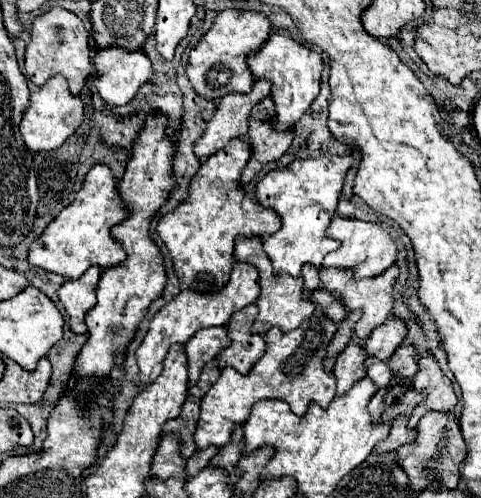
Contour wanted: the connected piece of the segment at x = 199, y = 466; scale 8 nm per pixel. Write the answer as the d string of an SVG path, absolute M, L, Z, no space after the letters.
M209 446L209 448L197 450L197 452L187 460L187 476L195 476L199 470L203 470L217 452L219 452L217 446Z

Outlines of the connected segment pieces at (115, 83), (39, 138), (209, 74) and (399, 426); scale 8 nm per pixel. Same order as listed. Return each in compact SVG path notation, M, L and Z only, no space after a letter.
M109 46L99 50L93 62L97 68L95 88L111 106L129 104L141 84L145 84L153 74L151 62L143 50Z
M53 76L37 92L31 94L31 104L21 122L21 136L29 150L55 150L59 148L83 122L83 100L69 92L67 78Z
M225 10L215 20L211 30L199 40L199 44L189 54L187 76L195 92L207 100L219 100L231 92L249 92L253 86L253 76L247 66L247 58L263 46L271 34L271 22L261 12L241 12Z
M409 414L397 416L393 420L393 426L391 426L389 436L383 442L379 442L373 452L393 452L393 450L397 450L397 448L413 442L415 436L417 436L417 430L415 428L409 428L407 426L407 420L409 420Z

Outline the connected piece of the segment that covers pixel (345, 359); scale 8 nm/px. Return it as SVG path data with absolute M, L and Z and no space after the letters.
M351 340L347 348L339 354L335 370L333 370L337 378L337 396L345 394L357 380L361 380L367 374L365 358L367 358L367 352L355 340Z

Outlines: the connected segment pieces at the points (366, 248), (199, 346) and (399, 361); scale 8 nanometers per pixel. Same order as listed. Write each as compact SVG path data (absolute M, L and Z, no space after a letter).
M335 216L329 234L341 242L341 246L335 252L329 252L323 260L323 266L343 266L343 268L357 268L355 278L371 278L375 274L381 274L387 270L391 264L397 260L397 244L391 238L391 234L369 220L357 220L357 218L345 218L345 216Z
M227 326L203 328L185 344L189 358L189 386L197 382L205 362L209 362L213 356L219 356L229 344L231 338L227 336Z
M399 346L395 354L387 360L387 364L393 368L393 372L401 378L413 378L419 370L417 366L417 352L415 346Z

